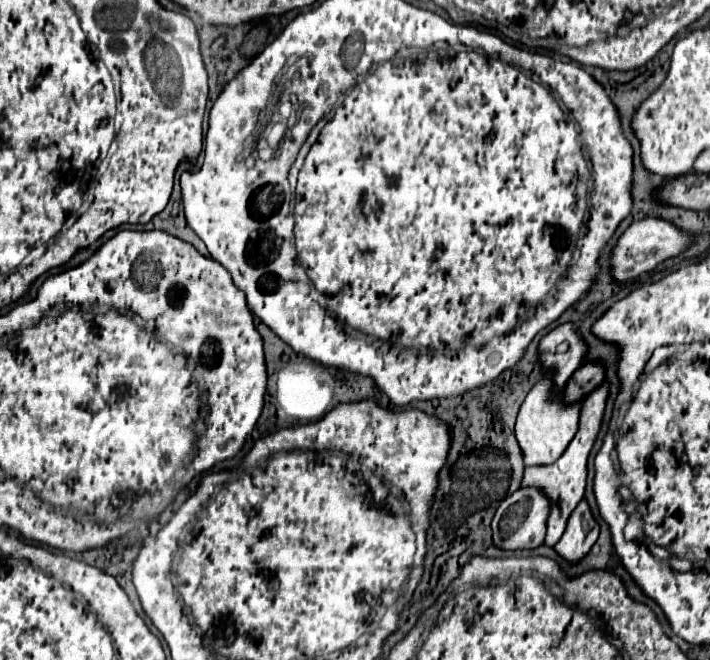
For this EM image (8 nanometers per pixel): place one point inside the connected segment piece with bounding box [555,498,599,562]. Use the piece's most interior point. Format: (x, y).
(582, 530)

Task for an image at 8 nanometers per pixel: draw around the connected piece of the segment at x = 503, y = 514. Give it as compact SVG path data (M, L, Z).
M523 486L511 496L503 500L503 504L497 508L493 518L493 542L499 548L505 550L517 550L517 548L537 548L545 540L547 532L547 516L551 512L551 500L547 494L543 494L535 486Z

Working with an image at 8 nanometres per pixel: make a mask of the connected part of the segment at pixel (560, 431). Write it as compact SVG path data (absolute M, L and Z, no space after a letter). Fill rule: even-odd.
M549 370L539 378L539 382L531 388L525 402L521 404L517 424L515 424L515 434L517 434L519 446L523 448L525 466L551 464L555 458L559 458L559 454L565 452L567 444L573 440L573 436L577 432L585 398L577 400L573 404L567 404L563 390L557 394L553 394L553 392L555 392L555 380L553 380L553 372Z

